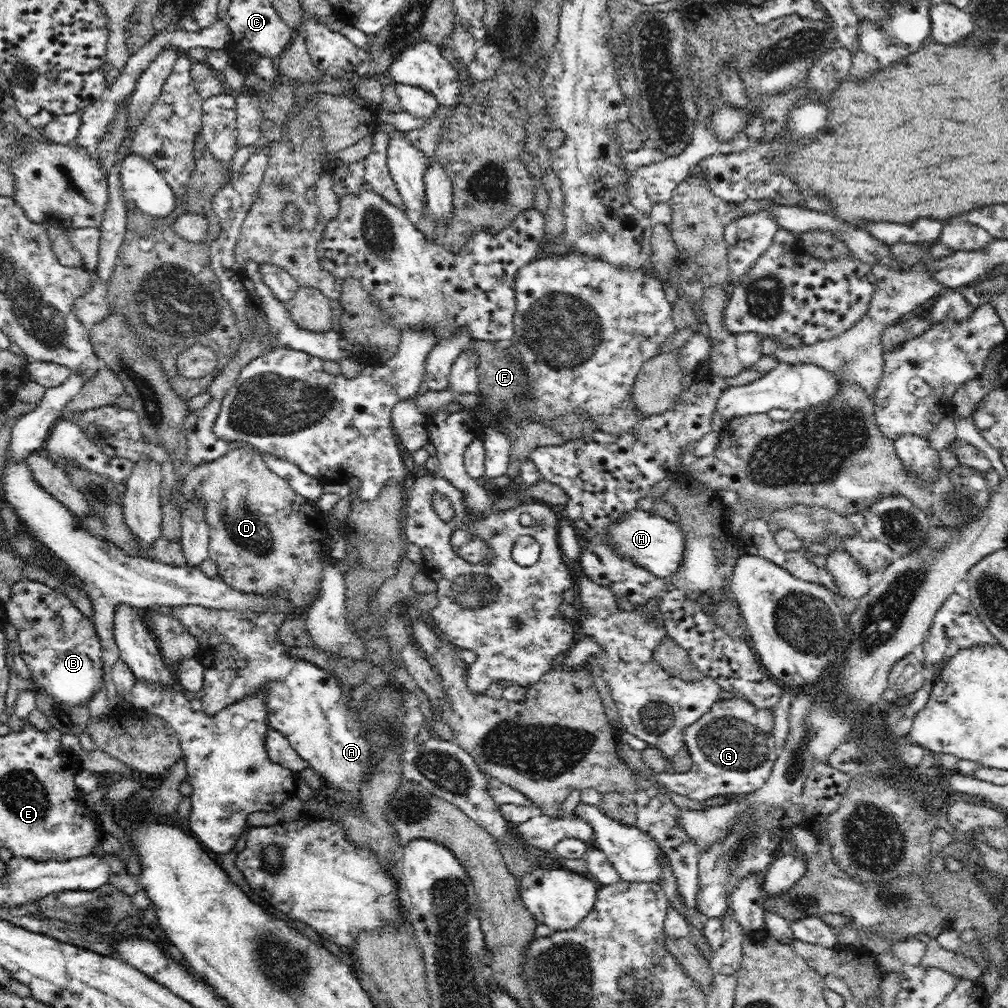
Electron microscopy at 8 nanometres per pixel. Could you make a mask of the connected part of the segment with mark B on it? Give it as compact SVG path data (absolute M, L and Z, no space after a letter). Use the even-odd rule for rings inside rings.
M22 578L12 587L10 600L3 602L8 620L17 630L17 640L21 646L21 657L30 669L31 683L40 687L56 701L68 706L86 703L99 691L102 676L101 642L94 623L84 616L64 592L48 588L45 584Z

